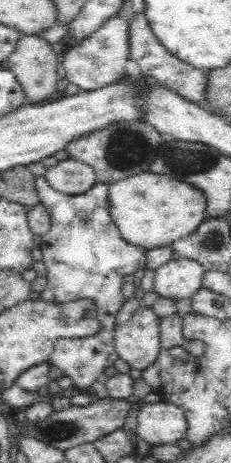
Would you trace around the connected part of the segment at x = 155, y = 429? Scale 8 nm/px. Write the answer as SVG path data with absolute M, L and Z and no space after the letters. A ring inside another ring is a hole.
M168 400L139 402L137 434L152 445L176 444L185 437L187 421L182 409Z

